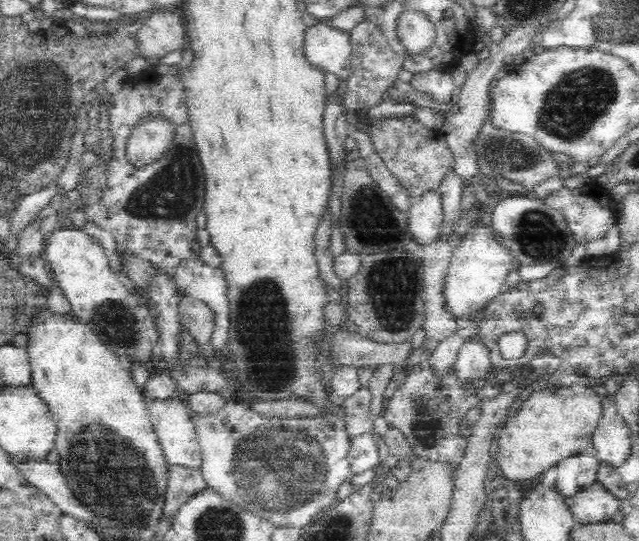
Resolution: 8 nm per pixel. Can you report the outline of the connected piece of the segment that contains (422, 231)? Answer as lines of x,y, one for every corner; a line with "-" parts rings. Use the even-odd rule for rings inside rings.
429,192
412,203
407,211
408,232
413,242
429,246
439,239
444,226
444,210
438,192

